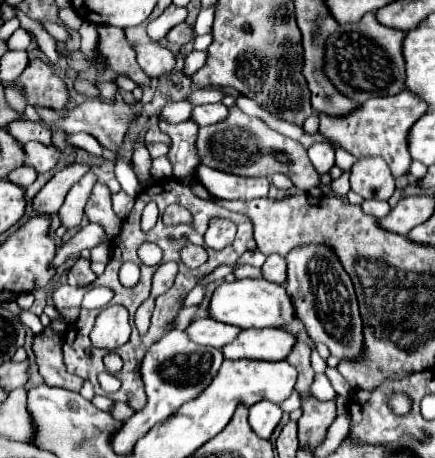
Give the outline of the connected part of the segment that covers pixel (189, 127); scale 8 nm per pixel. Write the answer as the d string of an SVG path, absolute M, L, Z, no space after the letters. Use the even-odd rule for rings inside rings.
M188 118L180 124L160 122L160 130L170 136L172 146L168 150L168 160L172 164L172 174L176 178L190 178L194 180L194 170L200 166L198 150L196 150L196 136L198 124Z

